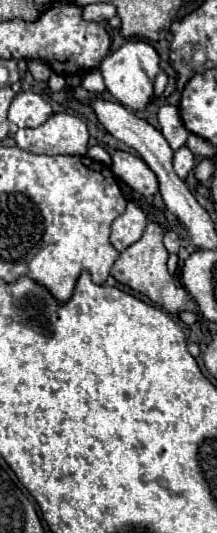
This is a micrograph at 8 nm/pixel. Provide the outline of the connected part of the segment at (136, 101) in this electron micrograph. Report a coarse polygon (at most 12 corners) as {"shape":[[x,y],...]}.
{"shape":[[124,43],[100,65],[110,95],[132,111],[154,99],[160,55]]}

